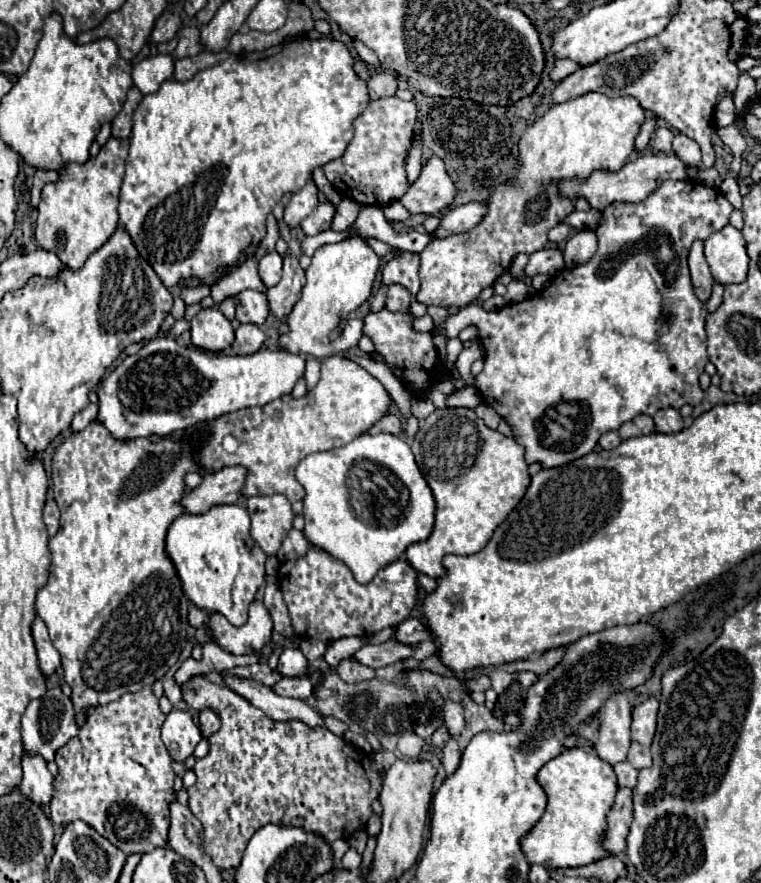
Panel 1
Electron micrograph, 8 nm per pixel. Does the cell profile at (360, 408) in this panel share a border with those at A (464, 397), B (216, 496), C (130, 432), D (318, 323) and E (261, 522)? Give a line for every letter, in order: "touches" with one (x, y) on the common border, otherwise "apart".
A: apart
B: touches (232, 465)
C: touches (237, 410)
D: touches (333, 355)
E: touches (270, 495)

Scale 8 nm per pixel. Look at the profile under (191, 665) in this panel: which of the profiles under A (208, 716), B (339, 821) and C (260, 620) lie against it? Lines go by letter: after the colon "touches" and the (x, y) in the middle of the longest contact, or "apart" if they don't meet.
A: apart
B: touches (195, 676)
C: touches (229, 652)

